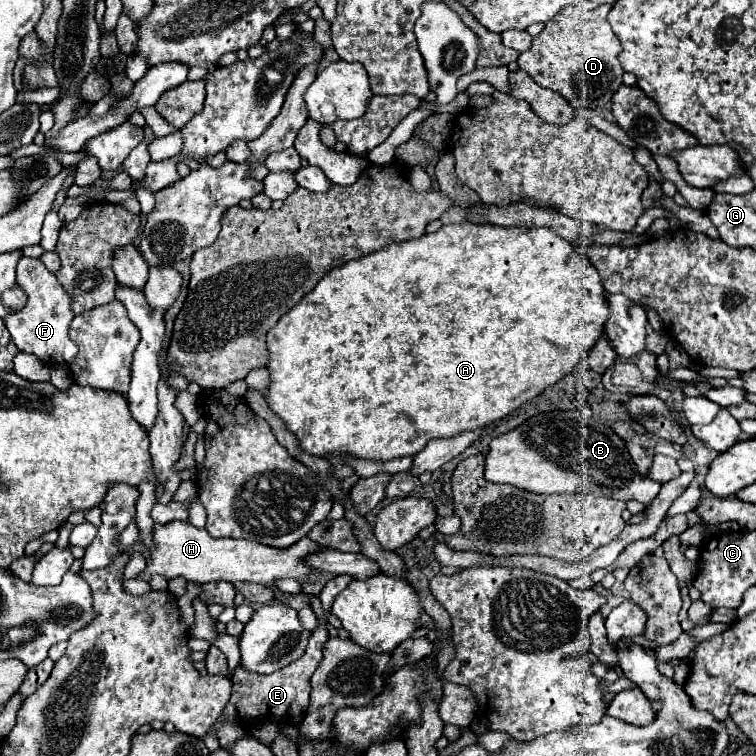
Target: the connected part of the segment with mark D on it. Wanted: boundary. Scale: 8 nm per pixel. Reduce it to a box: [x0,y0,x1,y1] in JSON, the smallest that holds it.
[520,3,624,109]

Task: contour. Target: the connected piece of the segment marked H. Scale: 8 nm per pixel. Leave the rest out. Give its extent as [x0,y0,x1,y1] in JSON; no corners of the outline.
[138,521,322,585]

